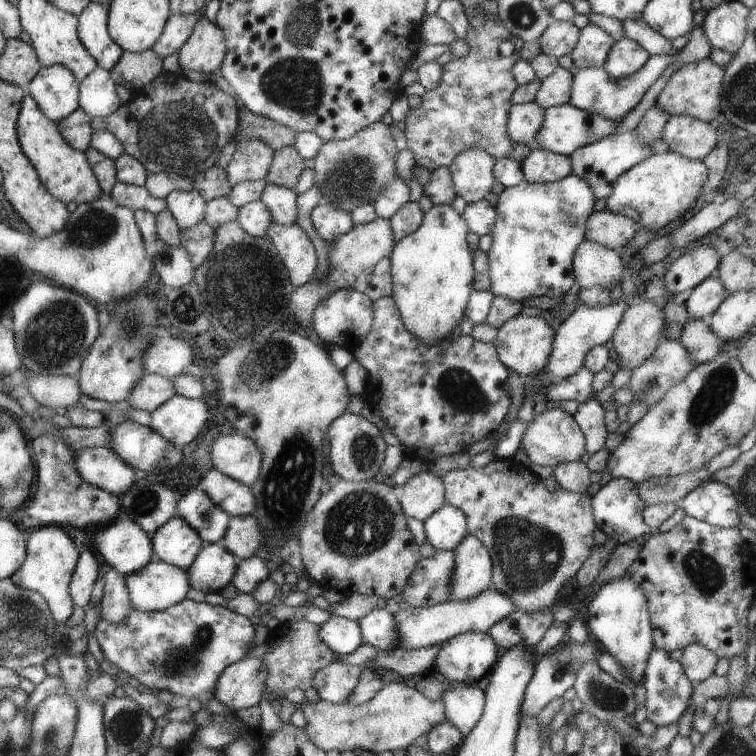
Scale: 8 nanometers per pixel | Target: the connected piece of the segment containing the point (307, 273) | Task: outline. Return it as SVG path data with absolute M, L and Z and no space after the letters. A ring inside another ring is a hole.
M274 221L266 236L275 244L275 250L283 258L293 286L298 288L316 280L316 274L320 274L320 250L316 250L316 242L312 242L312 234L308 234L308 230L303 230L297 223L283 226Z

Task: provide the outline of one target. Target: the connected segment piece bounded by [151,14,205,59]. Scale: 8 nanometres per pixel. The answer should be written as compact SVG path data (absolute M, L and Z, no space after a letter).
M172 14L163 35L151 50L154 50L162 59L179 53L188 38L191 38L195 32L196 24L200 22L200 18L204 16L205 14Z

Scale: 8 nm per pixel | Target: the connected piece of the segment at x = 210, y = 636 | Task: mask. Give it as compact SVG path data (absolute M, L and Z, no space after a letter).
M188 598L168 610L143 612L132 609L126 620L120 624L112 624L102 619L98 622L94 634L106 659L130 675L134 683L154 694L168 691L188 700L199 700L201 703L214 699L214 690L220 680L220 674L233 663L246 658L248 652L256 647L255 625L248 617L231 612L225 607L194 602Z

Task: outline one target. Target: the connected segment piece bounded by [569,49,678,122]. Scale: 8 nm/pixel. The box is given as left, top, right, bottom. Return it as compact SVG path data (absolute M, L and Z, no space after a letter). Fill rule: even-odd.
M676 49L674 52L666 52L666 54L664 52L660 55L654 54L648 58L640 70L631 76L622 76L622 78L614 78L605 67L588 66L588 68L582 68L573 76L569 104L578 107L579 110L590 112L590 114L598 114L598 116L620 122L641 102L650 86L676 60L676 56L678 56Z

